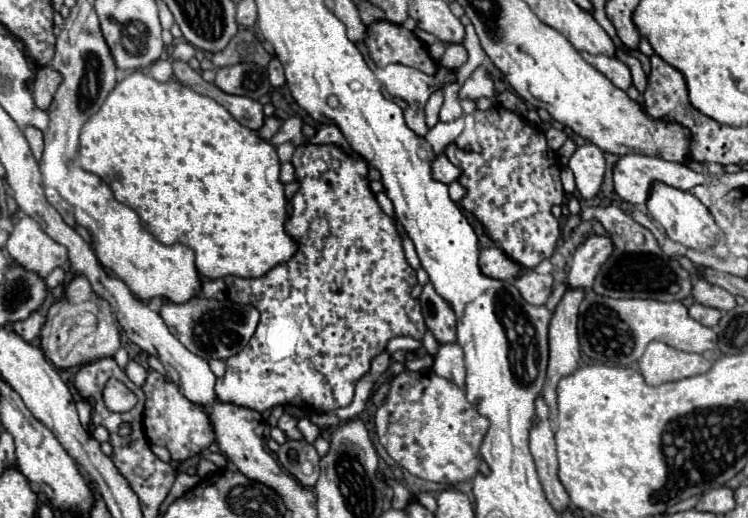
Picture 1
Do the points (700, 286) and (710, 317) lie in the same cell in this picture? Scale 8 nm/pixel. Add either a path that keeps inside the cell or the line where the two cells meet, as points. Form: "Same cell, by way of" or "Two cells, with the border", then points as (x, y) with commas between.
Two cells, with the border (691, 302), (702, 304), (702, 306), (709, 306), (710, 308), (717, 308), (718, 310), (723, 311)

